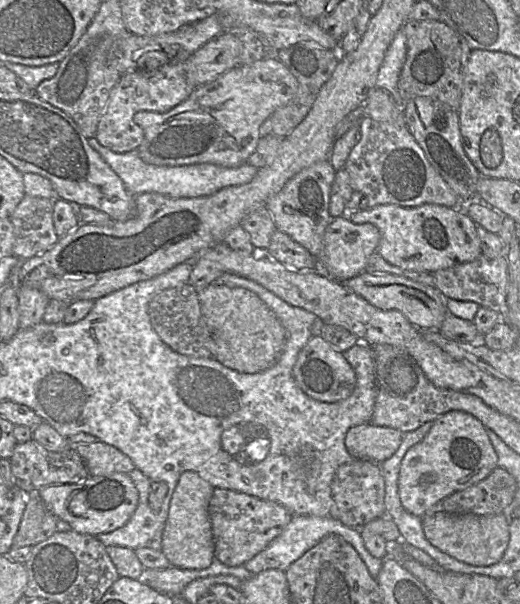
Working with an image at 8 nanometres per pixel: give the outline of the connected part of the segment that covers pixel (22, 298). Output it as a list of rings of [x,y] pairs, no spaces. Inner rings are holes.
[[[23,286],[18,290],[19,327],[26,329],[43,321],[50,298],[42,291]]]

